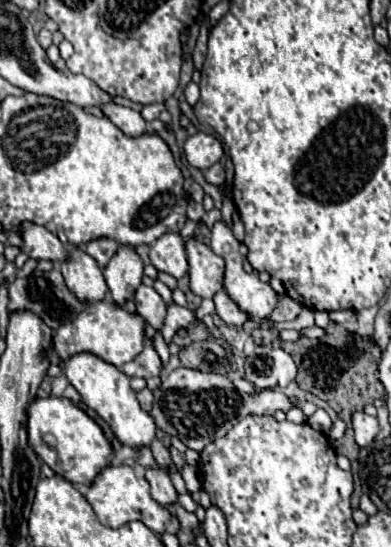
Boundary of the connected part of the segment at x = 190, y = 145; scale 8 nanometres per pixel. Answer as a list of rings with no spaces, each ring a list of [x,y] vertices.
[[[197,132],[195,136],[189,136],[185,142],[185,158],[191,166],[199,168],[201,172],[205,168],[211,168],[213,164],[217,164],[223,156],[223,146],[221,142],[205,132]]]

